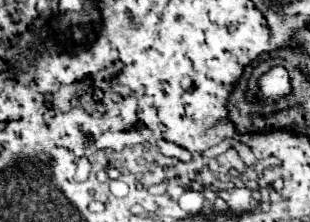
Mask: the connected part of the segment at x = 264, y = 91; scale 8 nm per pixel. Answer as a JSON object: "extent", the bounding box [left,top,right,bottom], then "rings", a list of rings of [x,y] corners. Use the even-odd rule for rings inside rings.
{"extent":[256,66,292,102],"rings":[[[274,66],[266,74],[258,78],[258,92],[256,98],[260,102],[276,102],[292,92],[290,86],[290,74],[284,66]]]}

